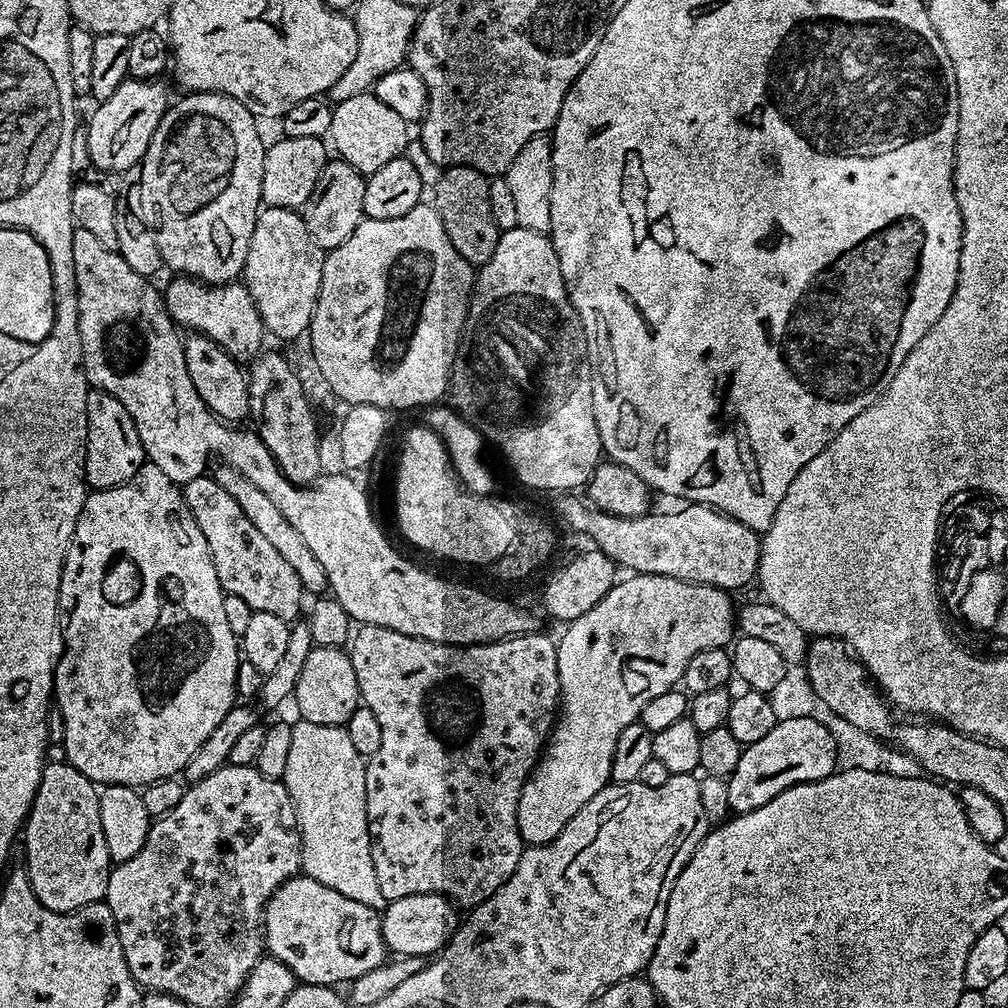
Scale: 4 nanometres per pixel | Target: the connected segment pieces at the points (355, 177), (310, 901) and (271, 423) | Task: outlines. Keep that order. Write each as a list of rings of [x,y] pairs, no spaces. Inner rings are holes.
[[[339,158],[329,159],[322,174],[318,174],[318,182],[314,182],[314,194],[310,194],[304,203],[302,215],[306,230],[310,230],[310,238],[314,238],[320,248],[331,250],[342,246],[342,242],[346,242],[360,221],[365,219],[362,206],[362,198],[366,198],[365,179],[365,173],[354,170],[354,166]]]
[[[303,874],[291,876],[281,888],[274,890],[264,908],[262,931],[267,955],[284,963],[297,981],[305,984],[340,986],[343,980],[356,980],[386,959],[377,909],[362,906],[362,902],[354,902],[354,898],[346,898],[346,894],[338,894],[338,890],[330,890],[330,886],[322,886],[322,882]]]
[[[261,351],[247,369],[250,412],[254,420],[256,416],[257,422],[260,423],[258,434],[276,459],[276,464],[295,484],[310,484],[319,480],[322,475],[319,466],[322,432],[316,429],[317,413],[303,393],[289,357],[284,352],[268,351]]]

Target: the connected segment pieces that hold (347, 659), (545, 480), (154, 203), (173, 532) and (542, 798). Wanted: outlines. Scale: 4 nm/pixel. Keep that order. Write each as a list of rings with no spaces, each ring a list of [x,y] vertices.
[[[313,647],[310,654],[306,654],[306,662],[302,665],[302,672],[298,674],[294,705],[300,711],[300,720],[314,722],[318,726],[347,725],[350,714],[361,707],[360,687],[356,671],[352,665],[351,655],[343,647],[318,648]]]
[[[519,226],[511,228],[509,232],[501,232],[498,246],[494,246],[494,254],[490,254],[490,262],[479,265],[478,275],[474,280],[474,291],[470,296],[468,314],[464,318],[464,331],[456,350],[456,358],[452,362],[451,396],[457,405],[452,404],[458,409],[460,416],[471,421],[489,441],[492,439],[504,451],[509,466],[516,471],[517,478],[528,488],[583,489],[596,473],[596,467],[602,463],[598,422],[594,418],[592,363],[588,357],[586,334],[572,305],[572,299],[568,296],[568,288],[564,284],[562,270],[558,266],[558,254],[554,250],[551,239],[545,233],[526,230]]]
[[[189,92],[181,95],[181,100],[171,105],[168,111],[165,112],[162,122],[158,122],[158,130],[154,130],[154,138],[150,138],[150,146],[146,150],[144,159],[140,161],[140,169],[142,170],[142,182],[140,183],[140,201],[142,202],[142,214],[146,218],[146,226],[150,226],[150,230],[156,233],[156,241],[158,242],[158,250],[160,256],[164,259],[164,268],[170,270],[173,268],[173,273],[182,276],[191,276],[197,280],[204,281],[205,284],[231,284],[237,279],[244,271],[244,263],[246,262],[246,254],[250,250],[250,238],[256,229],[256,222],[258,213],[262,208],[262,201],[260,195],[262,194],[262,162],[264,161],[264,154],[266,149],[265,142],[260,141],[260,132],[256,129],[258,124],[257,117],[253,116],[250,110],[246,110],[246,106],[242,106],[242,102],[238,102],[234,98],[230,98],[226,94],[218,94],[217,92]]]
[[[145,462],[134,474],[132,480],[122,482],[113,488],[97,488],[89,491],[84,498],[84,505],[64,554],[64,569],[60,575],[59,611],[68,617],[62,620],[62,644],[64,657],[54,664],[54,704],[59,708],[64,719],[64,742],[67,763],[73,764],[79,772],[97,786],[117,784],[130,786],[137,790],[144,785],[159,780],[171,780],[179,777],[184,767],[198,754],[198,750],[210,738],[210,733],[218,727],[218,722],[237,703],[236,671],[242,659],[242,649],[238,637],[226,623],[222,602],[226,593],[218,583],[218,574],[210,558],[210,550],[198,522],[184,501],[181,485],[174,483],[158,466]]]
[[[632,574],[627,578],[629,580],[621,579],[614,585],[606,594],[606,598],[602,598],[602,602],[598,602],[598,606],[594,606],[594,610],[586,610],[586,614],[582,614],[582,618],[571,621],[565,627],[568,629],[565,630],[564,637],[559,637],[556,645],[558,682],[560,683],[558,715],[552,725],[552,731],[545,743],[544,751],[540,753],[540,759],[537,760],[535,768],[529,774],[528,781],[522,786],[518,798],[518,814],[516,815],[518,818],[518,834],[523,838],[525,845],[549,844],[554,838],[558,838],[558,834],[562,834],[562,830],[568,825],[570,818],[574,818],[574,814],[578,814],[578,810],[582,810],[582,806],[586,806],[586,802],[590,802],[590,798],[594,798],[594,794],[598,794],[598,790],[602,790],[610,783],[612,779],[612,758],[614,756],[614,746],[618,742],[618,734],[622,734],[622,730],[626,730],[626,726],[639,721],[642,706],[646,706],[646,702],[650,702],[650,698],[658,698],[658,694],[673,691],[683,681],[686,665],[690,662],[690,658],[694,658],[694,654],[711,648],[724,648],[733,643],[734,625],[737,623],[738,616],[734,611],[734,604],[732,608],[731,598],[728,597],[731,595],[725,589],[715,588],[713,584],[691,584],[685,580],[670,578],[669,576]]]

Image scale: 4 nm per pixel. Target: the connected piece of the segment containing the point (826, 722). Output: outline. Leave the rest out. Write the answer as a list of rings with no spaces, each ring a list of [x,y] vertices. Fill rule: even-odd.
[[[789,665],[785,669],[781,681],[774,686],[774,690],[769,692],[768,697],[777,721],[810,717],[830,730],[831,737],[834,738],[835,742],[836,764],[841,771],[870,770],[871,772],[887,772],[894,774],[895,777],[921,777],[923,775],[923,768],[912,756],[889,746],[879,737],[866,733],[858,726],[851,725],[841,715],[834,714],[830,710],[830,706],[827,706],[826,702],[814,694],[813,687],[810,686],[807,669],[803,665]]]

